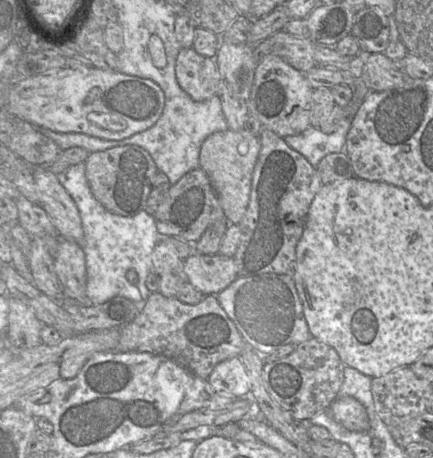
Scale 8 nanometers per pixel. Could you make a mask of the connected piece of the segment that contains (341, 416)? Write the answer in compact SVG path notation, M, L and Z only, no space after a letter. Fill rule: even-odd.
M338 396L327 410L339 424L350 431L364 432L370 427L365 407L354 397Z

